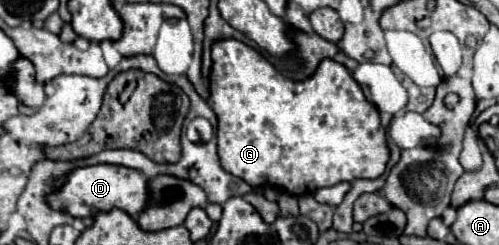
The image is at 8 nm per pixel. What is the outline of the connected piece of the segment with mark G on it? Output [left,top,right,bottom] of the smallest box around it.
[211,39,389,195]

